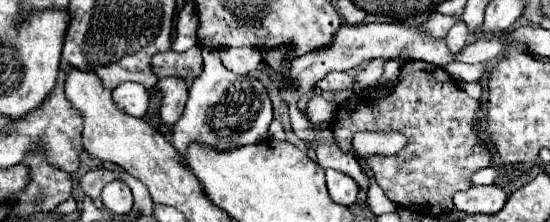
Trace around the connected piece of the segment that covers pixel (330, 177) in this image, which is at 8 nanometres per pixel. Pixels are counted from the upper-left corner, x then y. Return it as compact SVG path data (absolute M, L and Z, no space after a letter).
M326 170L326 184L334 202L346 204L346 206L352 206L356 202L360 188L356 180L350 178L348 174L338 172L338 170Z

